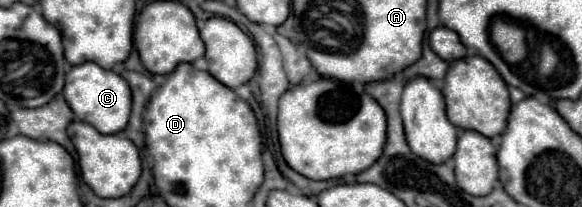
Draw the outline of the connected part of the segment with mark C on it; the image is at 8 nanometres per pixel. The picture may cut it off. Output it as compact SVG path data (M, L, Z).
M81 63L75 65L67 75L65 75L65 89L63 97L73 109L73 113L93 125L99 133L119 133L127 127L129 123L129 113L131 113L131 93L127 81L107 69L101 69L95 63Z

